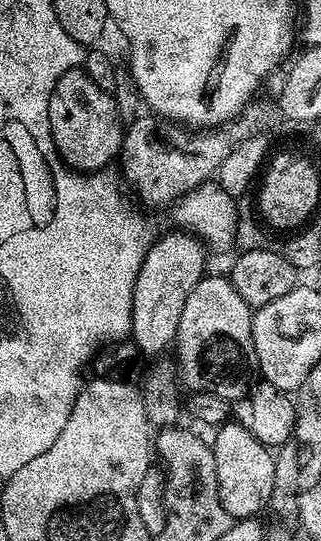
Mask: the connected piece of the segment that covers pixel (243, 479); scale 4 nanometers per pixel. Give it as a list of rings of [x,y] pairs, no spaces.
[[[222,422],[216,429],[217,436],[211,439],[213,456],[215,457],[215,473],[217,474],[217,493],[219,501],[223,501],[223,509],[232,519],[252,519],[260,516],[269,506],[272,486],[275,485],[274,452],[257,440],[244,422]]]

